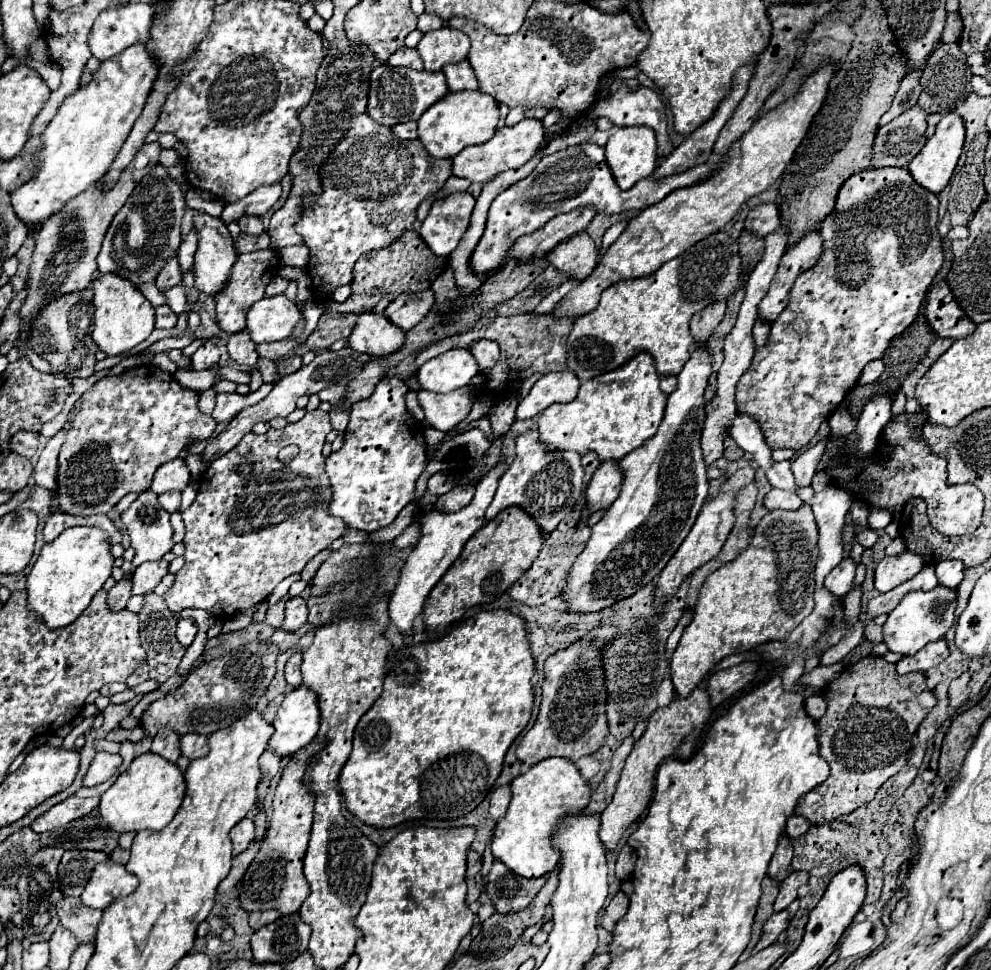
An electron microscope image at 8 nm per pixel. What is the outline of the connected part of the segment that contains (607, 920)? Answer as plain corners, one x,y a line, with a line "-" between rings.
618,891
618,893
614,895
614,899
610,901
610,905
604,909
602,917
600,917
602,927
612,935
612,929
614,929
616,923
624,917
626,911
628,911
628,897
626,897
622,891

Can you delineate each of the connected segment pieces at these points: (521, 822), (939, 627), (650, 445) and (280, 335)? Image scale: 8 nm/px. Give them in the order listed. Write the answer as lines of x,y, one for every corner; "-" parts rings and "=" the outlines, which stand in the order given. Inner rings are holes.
544,759
528,773
512,781
512,801
506,815
498,821
492,839
492,853
498,861
522,877
542,877
560,861
558,851
552,847
552,831
566,815
580,813
592,795
590,783
582,779
580,771
568,759
=
936,585
930,591
910,591
902,597
892,613
888,613
886,623
882,625
882,639
890,651
902,655
914,655
926,643
942,639
954,623
954,609
956,609
958,593
956,589
948,589
944,585
=
694,345
690,361
678,375
678,389
668,397
660,429
640,445
640,449
634,449
618,461
618,469
624,473
620,497
610,505
602,521
592,527
586,549
576,559
576,565
572,565
566,589
560,593
568,603
566,613
596,613
630,597
662,573
680,543
686,539
710,495
706,465
704,461
696,461
694,445
670,445
676,433
682,431
690,413
704,405
704,389
710,375
712,361
708,349
=
276,295
270,299
264,297
248,311
246,329
254,343
284,341
292,335
300,319
302,313
286,295

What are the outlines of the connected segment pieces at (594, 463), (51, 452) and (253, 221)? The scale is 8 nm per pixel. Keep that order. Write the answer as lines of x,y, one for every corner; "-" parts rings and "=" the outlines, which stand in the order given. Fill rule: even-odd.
586,453
586,455
582,457
582,465
584,465
584,471
586,471
584,483
588,485
588,483
590,483
590,479
592,479
592,475
594,475
594,471
596,471
596,469
598,469
598,465
600,465
600,461
598,461
596,453
=
68,417
66,427
64,427
60,433
56,433
56,435
48,441
48,445
42,449
42,453
40,453
40,457
38,457
38,465
36,465
36,485
48,489
52,495
50,513
60,511
58,479
56,479
56,475
58,475
58,453
60,453
60,447
62,447
62,443
64,443
68,425
70,425
70,417
=
244,215
244,217
238,219
238,225
240,225
242,233
248,233
248,235
260,235
264,231
264,225
262,225
260,217
248,217
248,215

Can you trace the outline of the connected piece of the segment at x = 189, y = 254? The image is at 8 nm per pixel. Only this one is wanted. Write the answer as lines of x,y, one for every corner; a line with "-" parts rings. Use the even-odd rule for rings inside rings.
192,227
192,231
182,239
180,249
178,249
178,261
180,261
182,271
188,271
192,267
196,245
198,245
198,237
196,237
196,229

